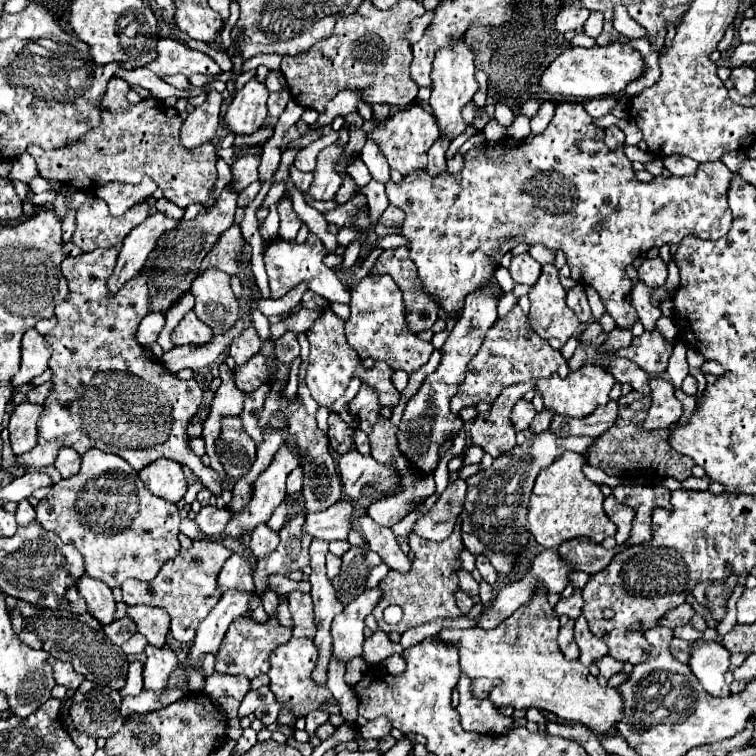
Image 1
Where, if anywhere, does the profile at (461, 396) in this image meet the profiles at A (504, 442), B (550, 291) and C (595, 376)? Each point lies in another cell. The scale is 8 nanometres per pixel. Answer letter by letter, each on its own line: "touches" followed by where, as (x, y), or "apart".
A: touches (513, 384)
B: touches (543, 337)
C: touches (554, 373)

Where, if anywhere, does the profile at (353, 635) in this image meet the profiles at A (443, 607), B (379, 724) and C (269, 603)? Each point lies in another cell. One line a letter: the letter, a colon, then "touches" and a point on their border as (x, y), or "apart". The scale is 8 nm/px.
A: touches (378, 601)
B: apart
C: apart

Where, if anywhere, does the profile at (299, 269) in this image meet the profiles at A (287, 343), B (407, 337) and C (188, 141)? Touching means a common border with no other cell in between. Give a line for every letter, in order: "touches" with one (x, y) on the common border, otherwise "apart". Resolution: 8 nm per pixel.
A: apart
B: touches (351, 296)
C: apart

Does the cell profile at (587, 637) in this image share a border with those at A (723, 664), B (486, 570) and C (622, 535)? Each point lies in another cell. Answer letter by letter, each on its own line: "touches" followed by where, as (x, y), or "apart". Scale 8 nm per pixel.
A: apart
B: apart
C: apart

